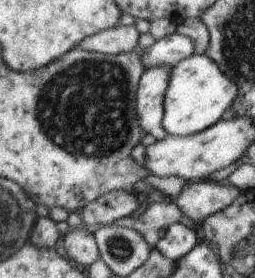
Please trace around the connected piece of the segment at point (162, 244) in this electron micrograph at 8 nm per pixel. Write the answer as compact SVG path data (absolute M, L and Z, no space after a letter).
M183 222L173 223L167 227L154 247L169 260L177 262L188 255L194 246L201 242L199 232Z

